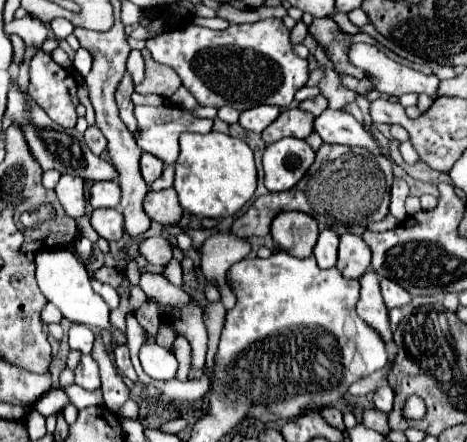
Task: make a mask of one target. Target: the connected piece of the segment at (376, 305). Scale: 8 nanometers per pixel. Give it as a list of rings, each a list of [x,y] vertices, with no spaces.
[[[374,271],[364,273],[362,279],[360,279],[360,299],[358,299],[356,311],[370,327],[374,327],[382,335],[382,339],[386,343],[392,343],[388,309],[384,305],[378,275]]]

